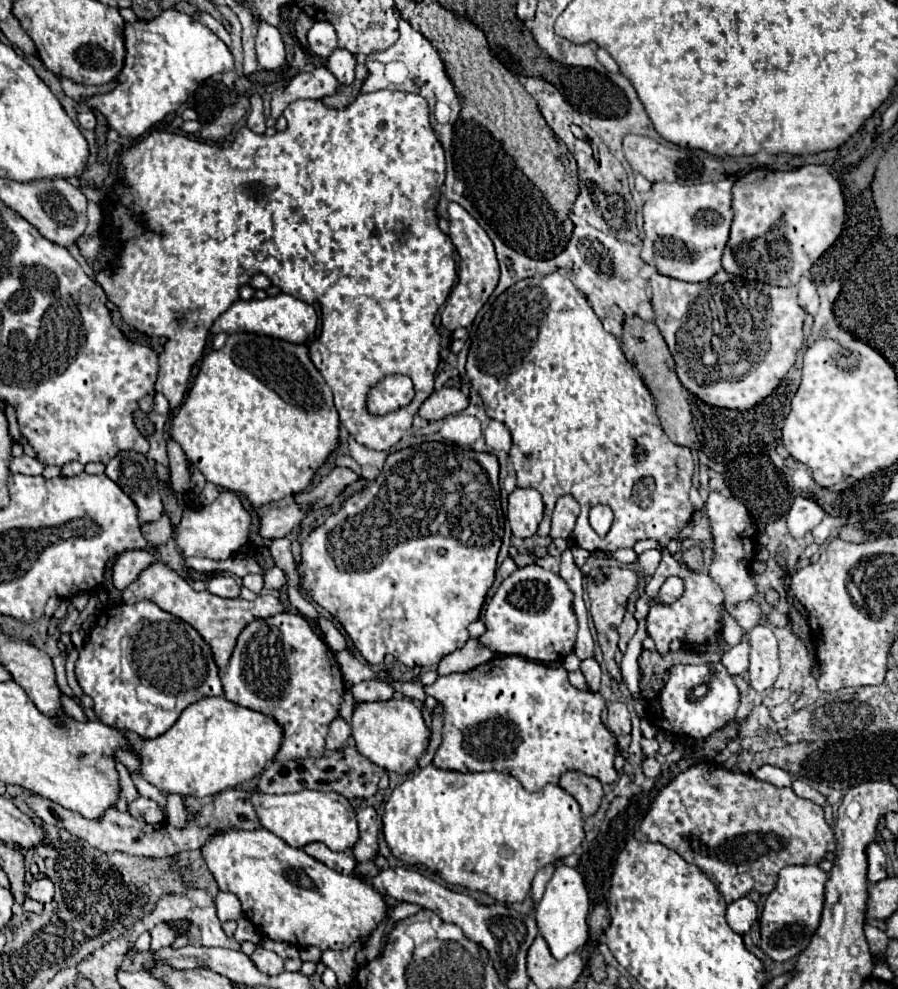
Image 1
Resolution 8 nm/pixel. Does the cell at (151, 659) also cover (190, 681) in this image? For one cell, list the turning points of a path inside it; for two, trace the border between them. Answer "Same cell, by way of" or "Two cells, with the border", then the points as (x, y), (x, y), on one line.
Same cell, by way of (170, 670)

